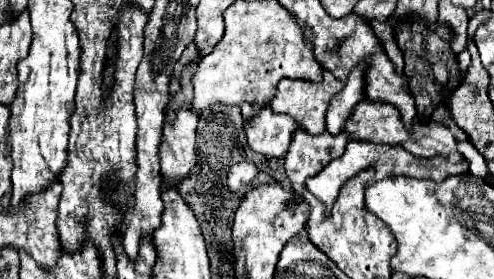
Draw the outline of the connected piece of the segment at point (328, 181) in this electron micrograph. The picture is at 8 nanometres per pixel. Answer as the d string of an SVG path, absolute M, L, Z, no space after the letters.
M351 140L345 148L345 154L333 162L329 162L317 176L311 178L311 182L307 182L307 190L319 200L323 202L325 206L325 216L329 218L331 216L331 208L339 196L339 190L343 188L343 184L357 176L359 172L365 172L373 168L375 170L375 180L383 180L385 176L411 176L411 178L419 178L419 180L433 180L433 182L443 182L445 178L449 176L455 176L455 174L465 174L469 170L469 164L463 162L463 164L451 164L439 156L435 158L419 158L419 156L413 156L411 152L405 152L403 150L403 156L401 156L401 148L399 146L387 146L387 144L371 144L371 142L361 142L361 140Z

